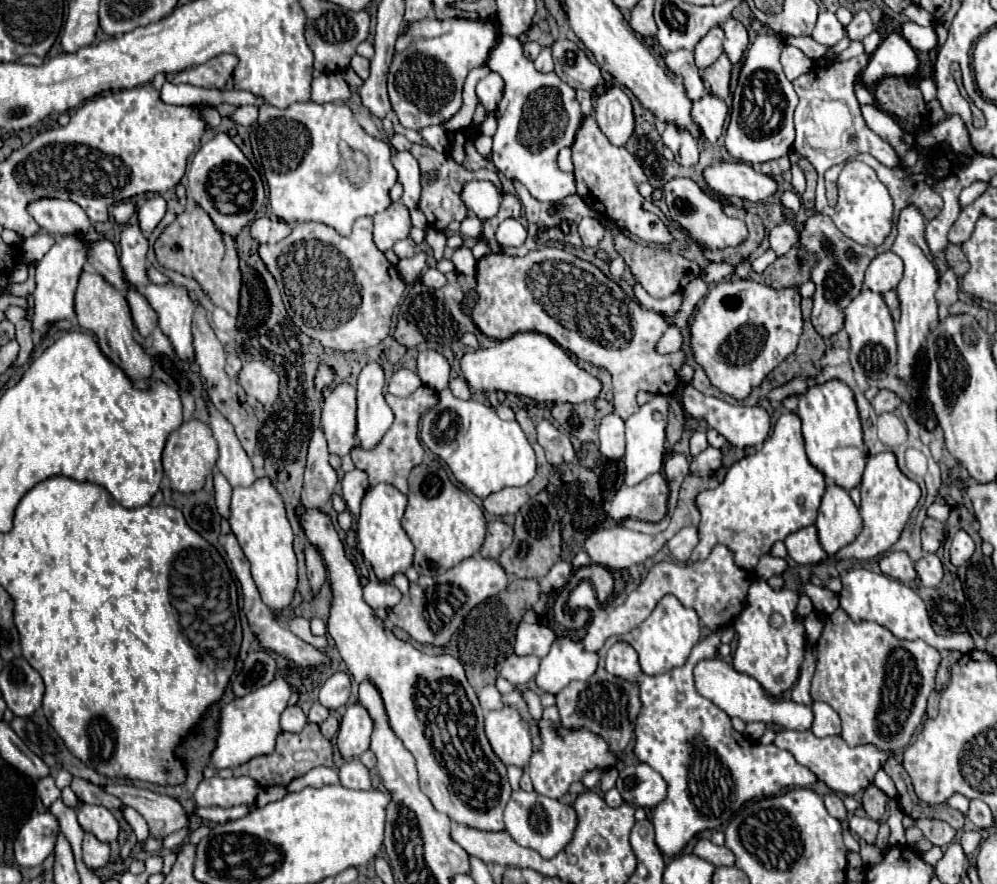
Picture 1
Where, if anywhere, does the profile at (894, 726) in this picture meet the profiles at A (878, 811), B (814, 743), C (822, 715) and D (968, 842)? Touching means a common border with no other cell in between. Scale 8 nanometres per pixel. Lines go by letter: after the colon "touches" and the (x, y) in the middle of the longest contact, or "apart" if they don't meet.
A: apart
B: touches (865, 743)
C: touches (833, 710)
D: apart

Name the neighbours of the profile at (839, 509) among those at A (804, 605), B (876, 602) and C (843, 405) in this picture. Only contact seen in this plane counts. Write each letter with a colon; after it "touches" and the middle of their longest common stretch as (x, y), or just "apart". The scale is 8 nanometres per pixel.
A: apart
B: apart
C: touches (837, 484)

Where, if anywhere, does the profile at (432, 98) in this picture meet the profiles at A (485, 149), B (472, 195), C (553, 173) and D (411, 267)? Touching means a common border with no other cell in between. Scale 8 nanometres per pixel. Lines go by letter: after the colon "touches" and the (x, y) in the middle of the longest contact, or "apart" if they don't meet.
A: apart
B: apart
C: touches (493, 49)
D: apart

